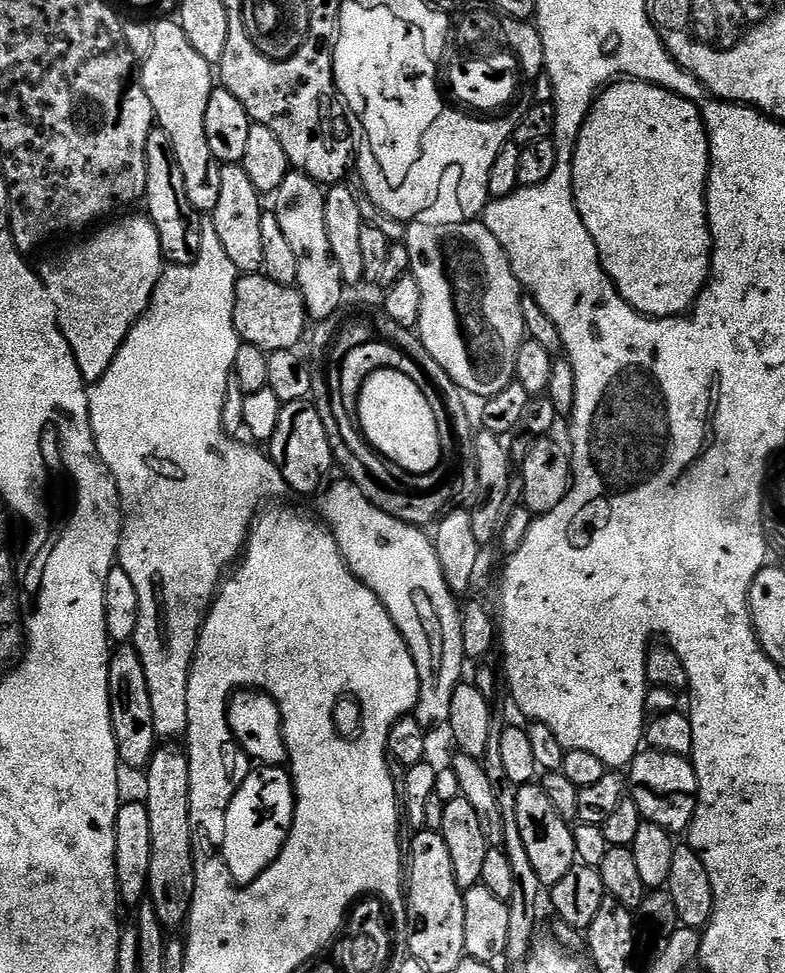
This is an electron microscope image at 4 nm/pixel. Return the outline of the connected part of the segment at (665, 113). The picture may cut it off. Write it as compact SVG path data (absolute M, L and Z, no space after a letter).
M621 78L609 84L608 87L596 97L594 103L592 103L592 109L588 112L588 117L584 119L584 125L576 139L576 149L572 155L572 189L574 190L574 202L576 203L578 214L586 226L586 230L590 230L590 238L594 238L594 246L598 246L598 258L602 262L606 274L611 278L612 284L618 290L620 297L624 299L635 312L640 312L649 318L665 320L668 316L685 315L685 313L691 309L692 305L695 304L705 284L708 283L708 273L712 270L712 231L708 229L708 198L706 195L708 190L708 132L704 129L704 120L700 116L700 109L696 107L695 103L686 98L682 98L678 94L674 94L670 90L660 88L656 84L648 84L644 80Z

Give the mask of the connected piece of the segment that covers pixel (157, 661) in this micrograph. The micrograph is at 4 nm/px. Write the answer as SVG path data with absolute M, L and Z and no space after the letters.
M210 218L201 219L202 250L192 264L173 264L165 267L160 273L160 280L152 295L152 302L148 309L140 315L140 321L133 326L130 334L124 340L124 345L118 350L114 362L110 362L110 370L102 374L100 380L95 381L88 388L88 413L92 423L92 433L96 439L96 449L100 460L110 470L114 482L120 491L120 511L122 523L120 525L120 551L118 566L126 570L130 582L134 582L134 590L138 590L138 626L134 637L134 647L142 658L142 666L146 670L146 686L150 686L150 710L154 710L154 730L157 737L172 742L175 736L183 737L188 730L188 675L192 669L192 656L196 653L196 640L200 636L200 628L208 614L209 607L226 576L226 569L237 563L243 553L248 533L257 519L256 507L289 491L288 483L282 478L278 466L271 455L259 452L251 443L239 444L236 438L225 432L222 426L222 406L227 390L227 379L232 375L234 358L241 346L241 338L236 333L232 321L234 310L234 290L238 273L234 262L222 250L222 242L218 238L218 230L214 230L214 222Z

